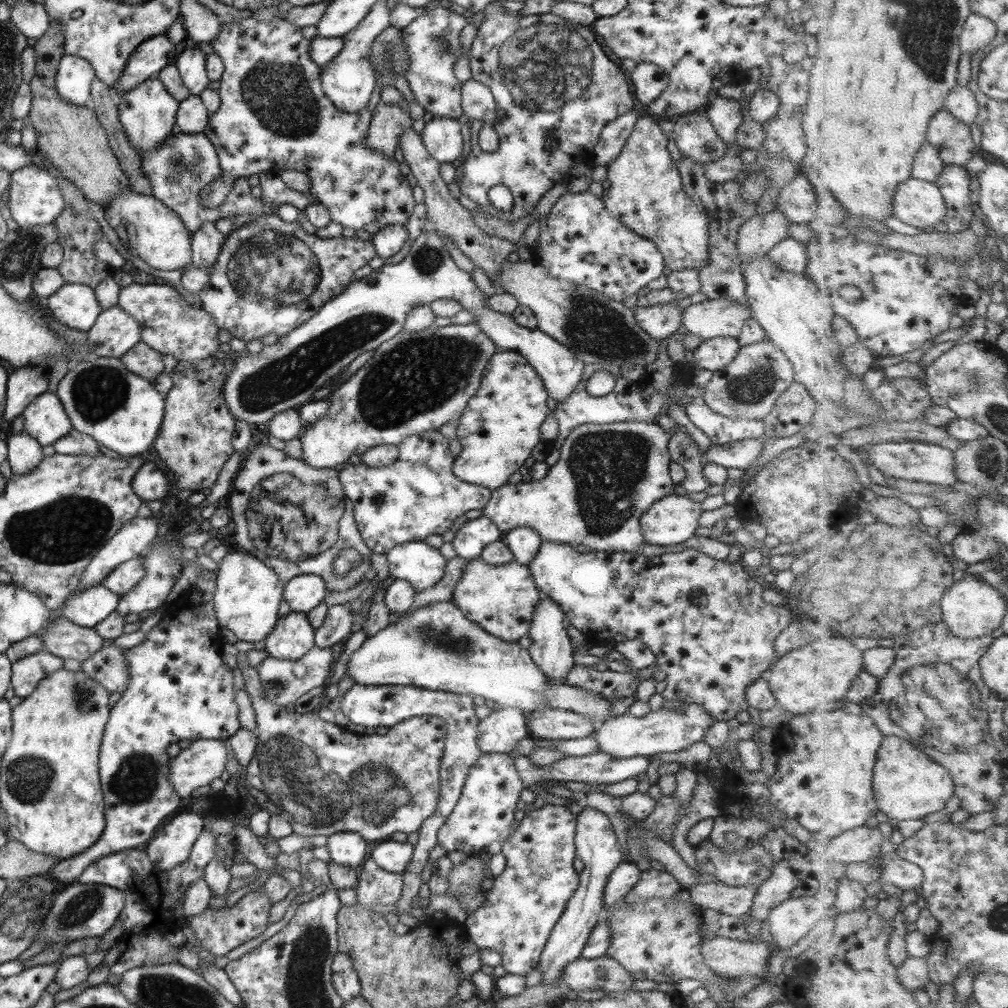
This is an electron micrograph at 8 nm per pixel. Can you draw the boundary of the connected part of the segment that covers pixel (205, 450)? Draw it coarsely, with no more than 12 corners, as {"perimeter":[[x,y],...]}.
{"perimeter":[[213,355],[176,360],[152,446],[179,489],[207,492],[235,420]]}

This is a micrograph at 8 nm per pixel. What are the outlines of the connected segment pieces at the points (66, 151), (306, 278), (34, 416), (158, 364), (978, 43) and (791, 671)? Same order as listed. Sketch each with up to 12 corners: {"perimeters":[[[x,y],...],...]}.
{"perimeters":[[[53,21],[36,59],[28,119],[43,157],[103,207],[129,182],[88,105],[55,90]],[[261,216],[197,303],[239,340],[303,324],[376,255]],[[45,391],[21,414],[23,431],[49,446],[72,429]],[[141,342],[118,359],[150,382],[164,370],[162,355]],[[973,12],[960,34],[962,52],[992,44],[997,25]],[[849,637],[816,639],[765,675],[793,715],[844,702],[864,670]]]}

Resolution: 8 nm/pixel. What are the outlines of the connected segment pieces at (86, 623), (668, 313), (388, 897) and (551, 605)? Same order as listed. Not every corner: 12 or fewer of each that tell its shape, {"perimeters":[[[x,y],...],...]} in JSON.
{"perimeters":[[[100,584],[64,600],[60,616],[93,626],[114,612],[118,597]],[[675,301],[634,308],[637,326],[658,341],[682,326]],[[371,858],[358,867],[357,904],[395,905],[402,873]],[[549,597],[534,604],[527,648],[537,670],[565,683],[573,663],[564,615]]]}

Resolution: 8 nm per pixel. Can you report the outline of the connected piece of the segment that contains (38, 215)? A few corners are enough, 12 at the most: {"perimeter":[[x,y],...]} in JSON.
{"perimeter":[[31,165],[6,191],[18,228],[52,223],[65,207],[57,180]]}

